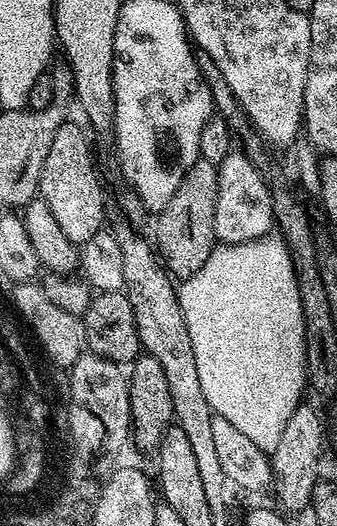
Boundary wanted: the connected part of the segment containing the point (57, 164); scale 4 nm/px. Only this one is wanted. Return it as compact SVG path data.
M64 123L55 133L51 149L47 149L47 161L43 161L39 188L40 198L45 200L47 209L51 209L59 229L63 229L64 235L78 245L91 241L91 237L106 226L105 193L84 130L86 128L80 123Z

